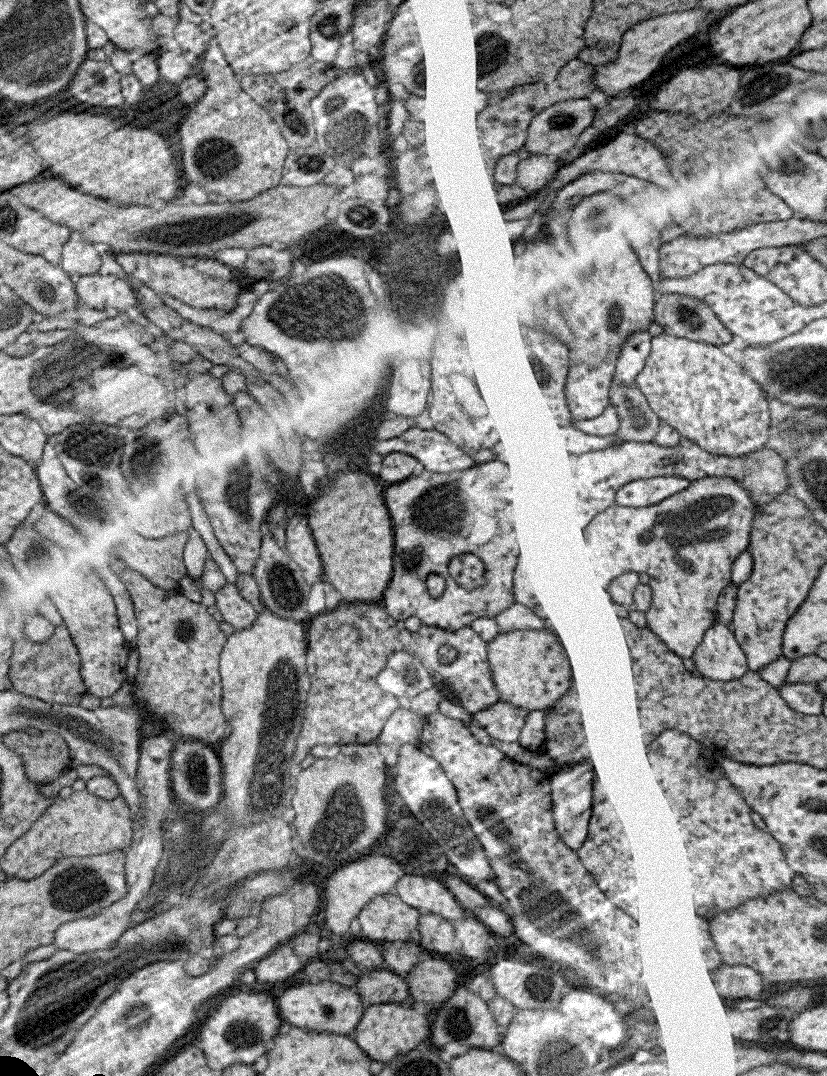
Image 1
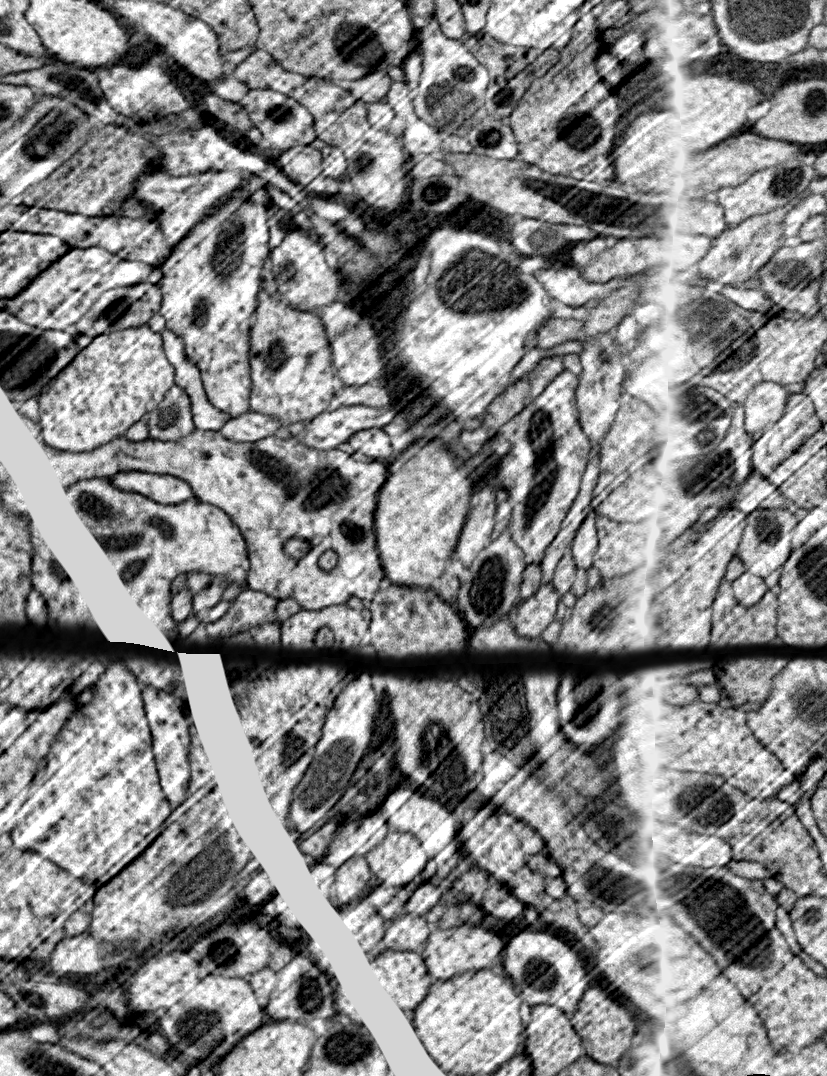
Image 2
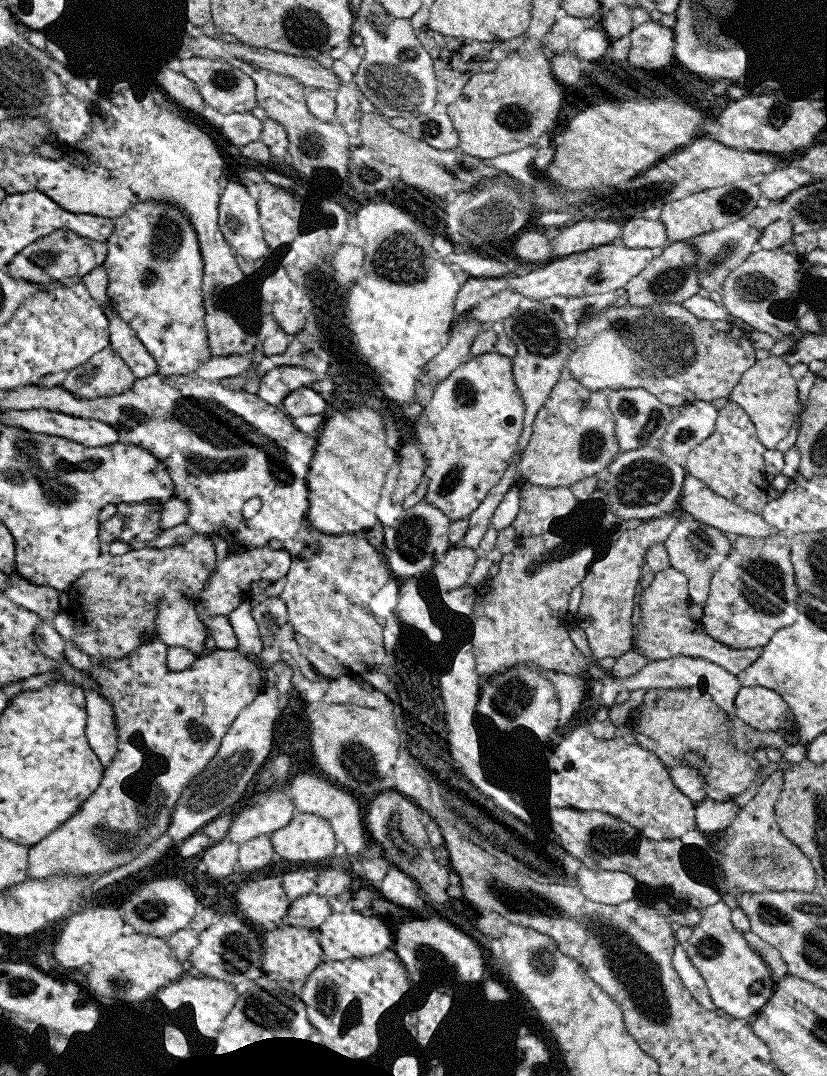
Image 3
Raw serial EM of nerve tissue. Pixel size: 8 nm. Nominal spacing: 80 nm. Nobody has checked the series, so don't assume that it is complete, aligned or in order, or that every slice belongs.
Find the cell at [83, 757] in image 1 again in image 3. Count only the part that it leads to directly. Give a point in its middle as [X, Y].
[677, 672]

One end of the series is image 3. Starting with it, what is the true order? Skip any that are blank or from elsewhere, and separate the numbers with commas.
3, 2, 1

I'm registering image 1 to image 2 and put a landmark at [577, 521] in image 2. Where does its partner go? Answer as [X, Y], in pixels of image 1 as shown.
[200, 537]

